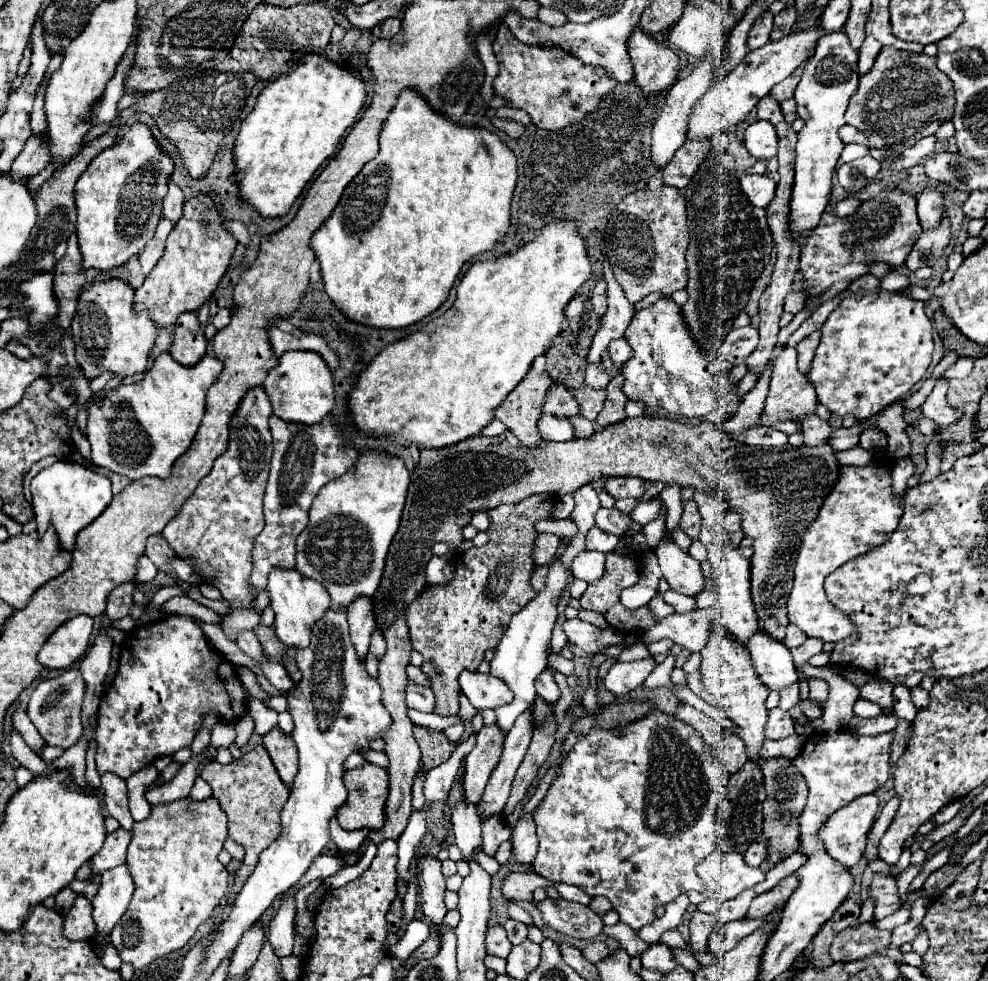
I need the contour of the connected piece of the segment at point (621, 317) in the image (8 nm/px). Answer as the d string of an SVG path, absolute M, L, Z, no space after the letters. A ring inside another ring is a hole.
M603 257L603 279L607 283L607 303L609 309L603 315L601 327L593 337L591 349L589 349L589 363L601 363L601 353L607 349L609 341L621 339L625 335L625 329L631 321L631 317L635 315L635 307L633 303L627 301L621 285L615 281L615 275L611 271L609 261Z

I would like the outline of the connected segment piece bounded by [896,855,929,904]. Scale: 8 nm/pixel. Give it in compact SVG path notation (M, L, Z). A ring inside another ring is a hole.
M927 855L925 861L921 865L916 865L915 867L912 866L912 868L910 868L908 866L908 868L906 870L904 870L903 872L901 872L900 874L898 874L896 876L899 898L900 898L901 904L902 904L903 899L904 899L904 894L908 890L911 882L918 875L919 871L921 870L921 867L923 867L925 862L928 860L929 860L929 856ZM909 869L911 869L911 871L913 871L913 872L909 872Z

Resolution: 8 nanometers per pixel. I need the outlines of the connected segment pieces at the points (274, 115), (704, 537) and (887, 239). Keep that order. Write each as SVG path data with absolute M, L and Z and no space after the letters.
M307 53L295 67L271 81L241 123L233 147L239 197L261 217L283 217L315 171L337 153L341 139L365 107L367 91L359 73L327 57Z
M711 489L711 491L697 491L693 495L697 507L699 507L699 515L701 515L701 535L699 541L705 545L707 553L709 553L709 563L713 567L713 579L717 583L717 591L719 591L719 607L721 607L721 619L719 619L719 629L723 629L723 633L731 635L737 643L741 643L743 647L747 647L749 637L759 629L757 625L757 617L755 617L755 607L751 601L751 561L747 557L741 555L741 551L737 547L731 545L731 537L729 531L723 527L723 517L727 513L727 501L723 497L721 489Z
M881 191L873 199L863 201L857 215L851 215L847 219L825 213L819 225L805 239L799 257L799 271L805 277L803 285L809 293L805 305L811 307L817 297L835 281L865 275L869 271L869 263L873 261L885 261L893 267L901 267L921 233L915 203L917 201L909 193Z

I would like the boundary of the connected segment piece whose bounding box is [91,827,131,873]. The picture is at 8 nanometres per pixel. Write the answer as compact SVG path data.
M119 827L115 833L109 833L99 853L91 859L93 873L103 873L105 869L125 865L129 843L131 843L131 831L125 831Z

